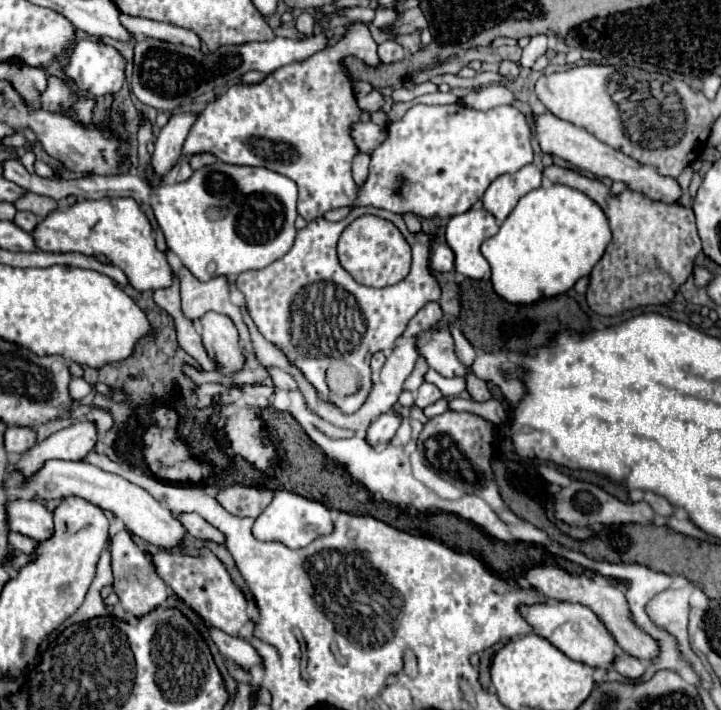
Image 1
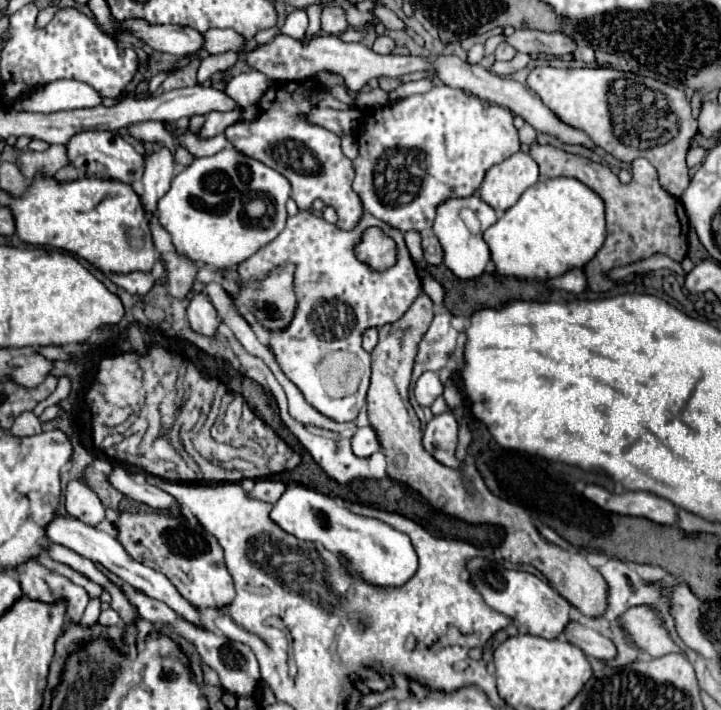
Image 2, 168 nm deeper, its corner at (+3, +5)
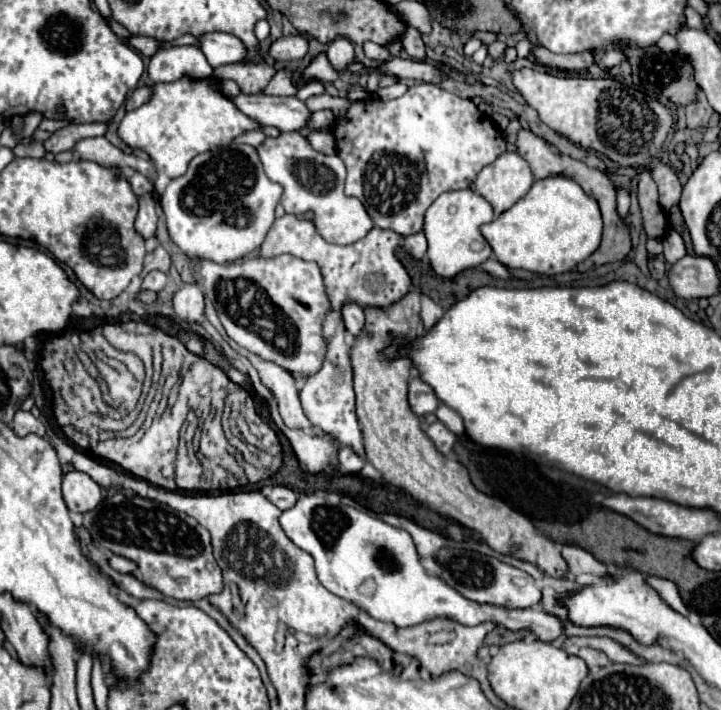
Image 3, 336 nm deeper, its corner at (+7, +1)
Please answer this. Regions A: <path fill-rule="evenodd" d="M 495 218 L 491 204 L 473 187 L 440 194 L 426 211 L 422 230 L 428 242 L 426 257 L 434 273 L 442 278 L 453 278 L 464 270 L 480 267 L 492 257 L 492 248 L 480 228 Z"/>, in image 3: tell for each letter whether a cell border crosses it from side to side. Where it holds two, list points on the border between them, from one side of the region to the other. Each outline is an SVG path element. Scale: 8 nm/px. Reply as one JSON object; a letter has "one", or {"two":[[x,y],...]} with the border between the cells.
{"A":"one"}

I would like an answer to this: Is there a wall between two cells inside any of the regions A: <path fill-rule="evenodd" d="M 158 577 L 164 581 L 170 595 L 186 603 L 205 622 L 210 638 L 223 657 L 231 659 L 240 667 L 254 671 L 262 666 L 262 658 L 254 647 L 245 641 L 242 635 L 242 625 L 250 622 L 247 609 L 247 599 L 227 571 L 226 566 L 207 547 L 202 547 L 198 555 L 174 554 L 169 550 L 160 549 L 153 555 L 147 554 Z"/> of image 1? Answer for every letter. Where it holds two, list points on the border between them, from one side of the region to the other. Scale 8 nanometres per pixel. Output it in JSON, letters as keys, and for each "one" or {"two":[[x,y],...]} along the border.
{"A":{"two":[[204,622],[208,622],[229,634],[241,634]]}}

